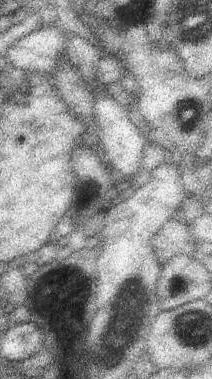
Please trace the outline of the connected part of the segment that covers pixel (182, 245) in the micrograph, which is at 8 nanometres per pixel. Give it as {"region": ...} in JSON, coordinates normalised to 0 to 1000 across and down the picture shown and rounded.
{"region":[[[825,575],[769,591],[759,607],[731,623],[722,644],[741,654],[741,681],[750,681],[759,702],[778,702],[825,670],[892,665],[920,649],[910,623],[892,617],[882,588]]]}

